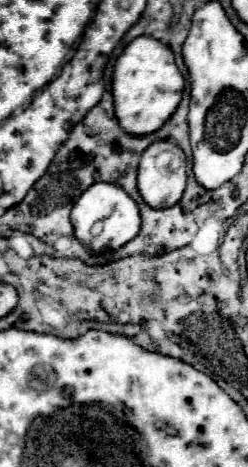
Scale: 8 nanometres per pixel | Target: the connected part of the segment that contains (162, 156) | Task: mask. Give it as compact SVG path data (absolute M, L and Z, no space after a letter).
M170 140L152 142L142 152L138 168L138 190L142 198L152 208L168 208L182 198L184 188L186 188L186 154L182 152L182 148Z

